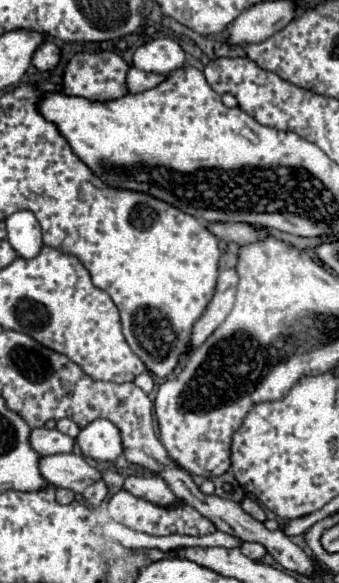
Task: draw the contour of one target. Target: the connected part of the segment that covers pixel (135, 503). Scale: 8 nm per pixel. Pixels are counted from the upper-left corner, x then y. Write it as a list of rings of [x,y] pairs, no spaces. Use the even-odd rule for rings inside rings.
[[[118,490],[110,500],[108,500],[108,514],[112,520],[138,530],[138,532],[146,532],[146,534],[154,534],[154,536],[166,536],[170,534],[170,530],[176,528],[178,534],[188,534],[188,536],[204,536],[208,532],[214,532],[214,524],[210,520],[206,520],[200,512],[196,512],[190,506],[176,506],[176,508],[160,508],[148,500],[136,498],[126,490]]]

